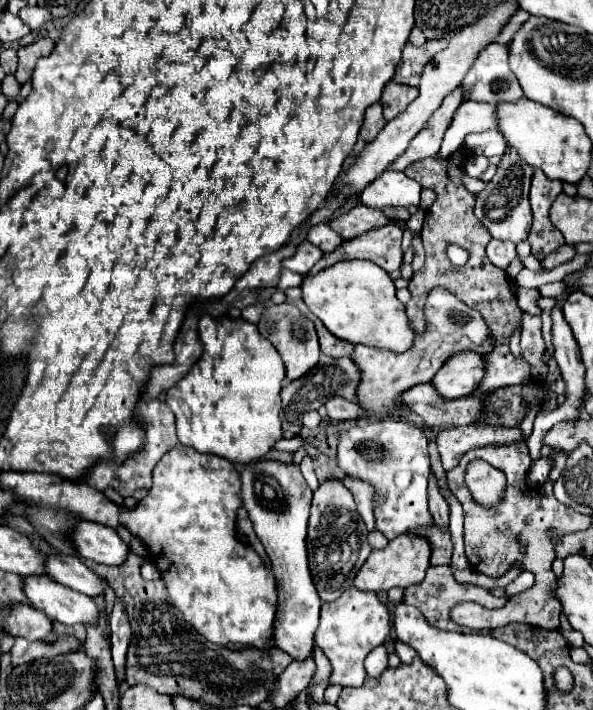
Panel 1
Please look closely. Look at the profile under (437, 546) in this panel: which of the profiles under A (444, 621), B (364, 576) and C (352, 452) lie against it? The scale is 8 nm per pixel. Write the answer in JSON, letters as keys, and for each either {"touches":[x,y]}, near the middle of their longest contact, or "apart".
{"A":{"touches":[439,565]},"B":{"touches":[423,539]},"C":{"touches":[420,525]}}

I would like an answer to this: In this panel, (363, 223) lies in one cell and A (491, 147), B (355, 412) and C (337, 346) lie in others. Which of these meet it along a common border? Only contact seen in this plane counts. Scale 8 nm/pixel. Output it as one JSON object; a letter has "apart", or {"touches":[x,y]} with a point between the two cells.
{"A":"apart","B":"apart","C":"apart"}

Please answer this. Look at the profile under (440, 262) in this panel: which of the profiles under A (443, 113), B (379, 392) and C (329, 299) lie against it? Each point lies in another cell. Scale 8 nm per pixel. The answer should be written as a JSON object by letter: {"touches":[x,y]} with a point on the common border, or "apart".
{"A":{"touches":[420,160]},"B":{"touches":[460,302]},"C":{"touches":[408,320]}}

